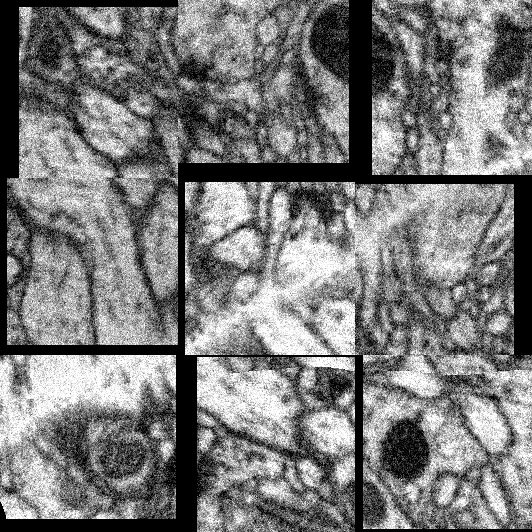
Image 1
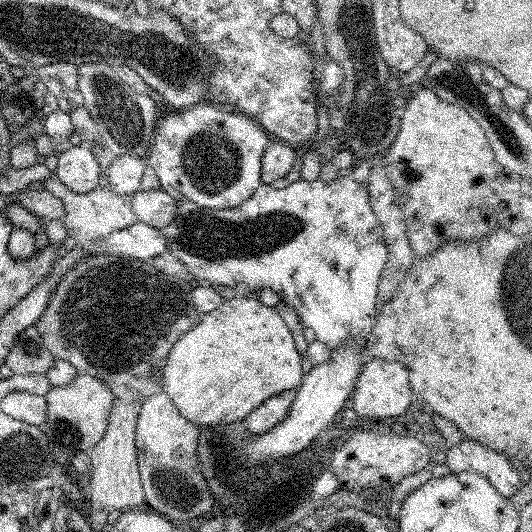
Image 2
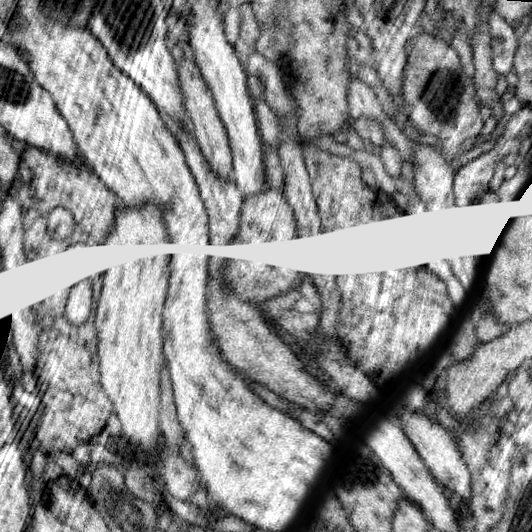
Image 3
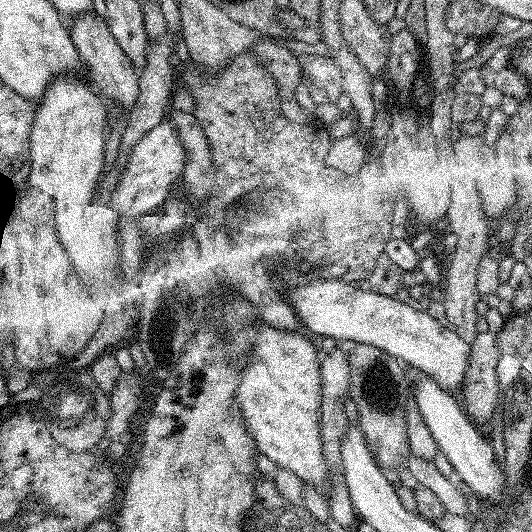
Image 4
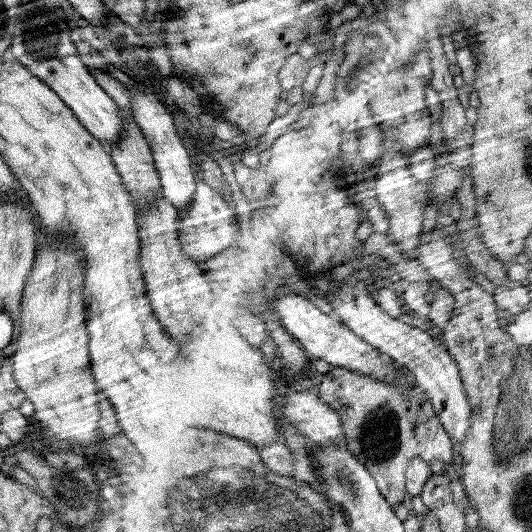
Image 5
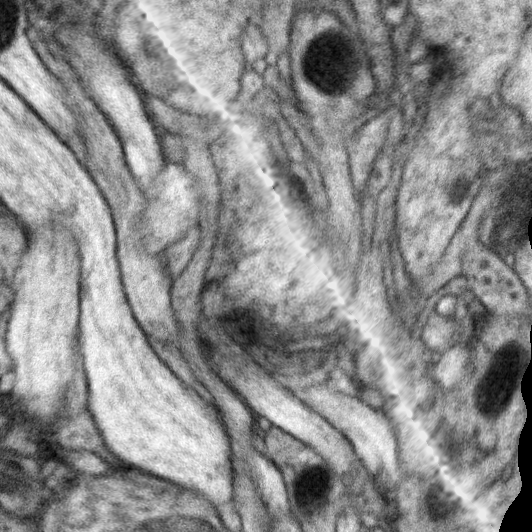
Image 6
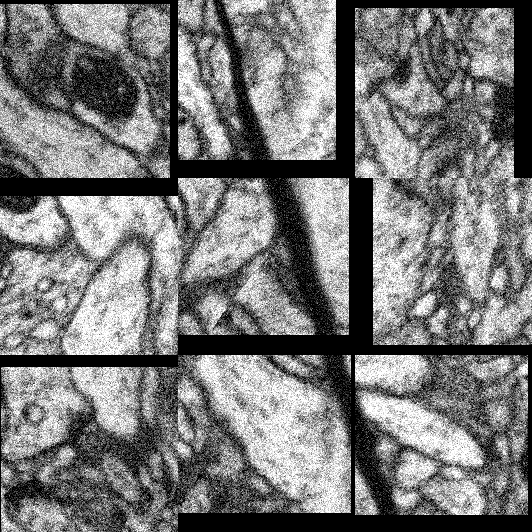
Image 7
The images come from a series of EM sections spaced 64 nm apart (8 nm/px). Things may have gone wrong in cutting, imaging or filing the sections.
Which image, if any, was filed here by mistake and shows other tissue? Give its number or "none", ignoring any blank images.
2

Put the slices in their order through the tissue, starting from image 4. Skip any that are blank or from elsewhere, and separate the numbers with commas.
4, 7, 3, 6, 5, 1

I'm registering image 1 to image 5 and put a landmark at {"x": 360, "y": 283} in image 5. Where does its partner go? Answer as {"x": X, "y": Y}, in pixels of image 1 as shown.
{"x": 354, "y": 297}

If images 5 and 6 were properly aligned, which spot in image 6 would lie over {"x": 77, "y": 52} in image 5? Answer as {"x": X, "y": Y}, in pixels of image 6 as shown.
{"x": 28, "y": 39}

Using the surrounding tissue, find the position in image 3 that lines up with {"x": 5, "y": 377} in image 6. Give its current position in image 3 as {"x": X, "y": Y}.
{"x": 109, "y": 421}

